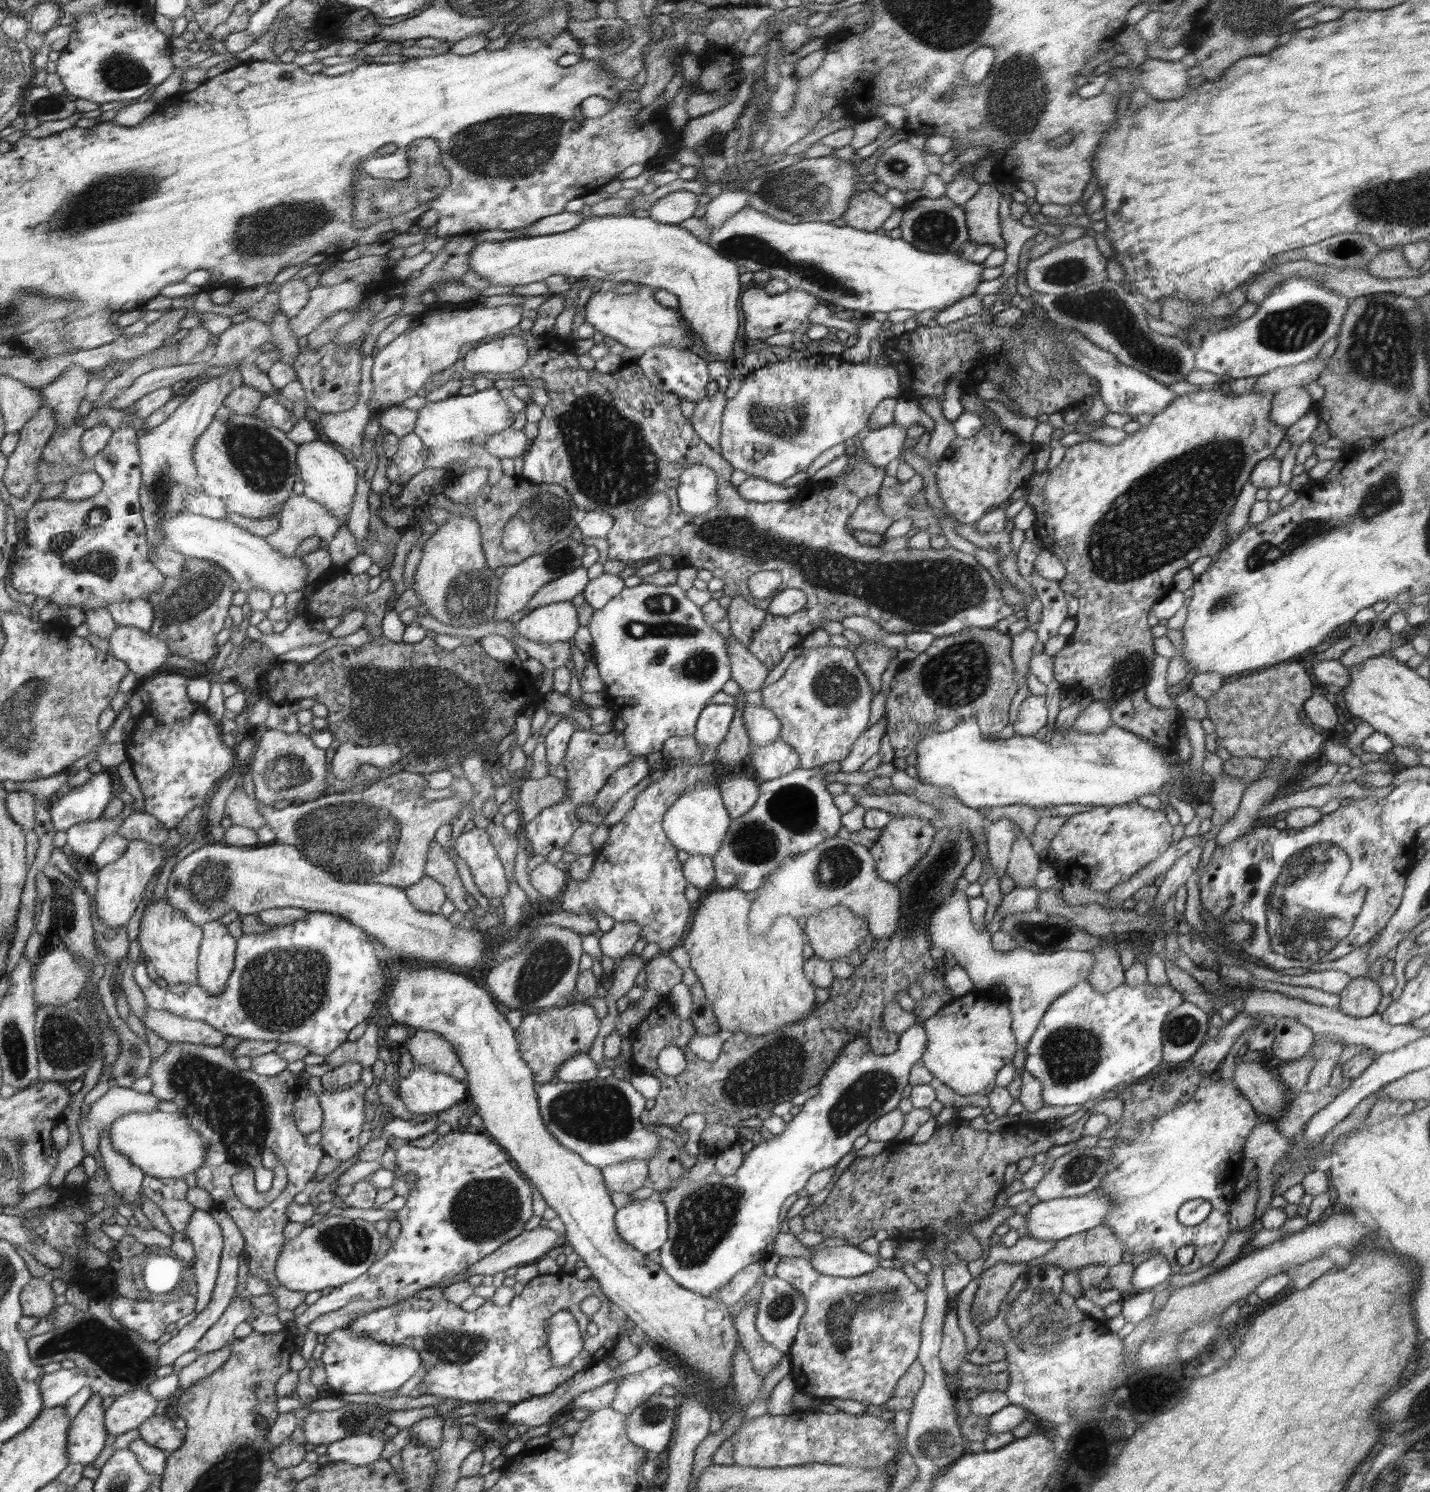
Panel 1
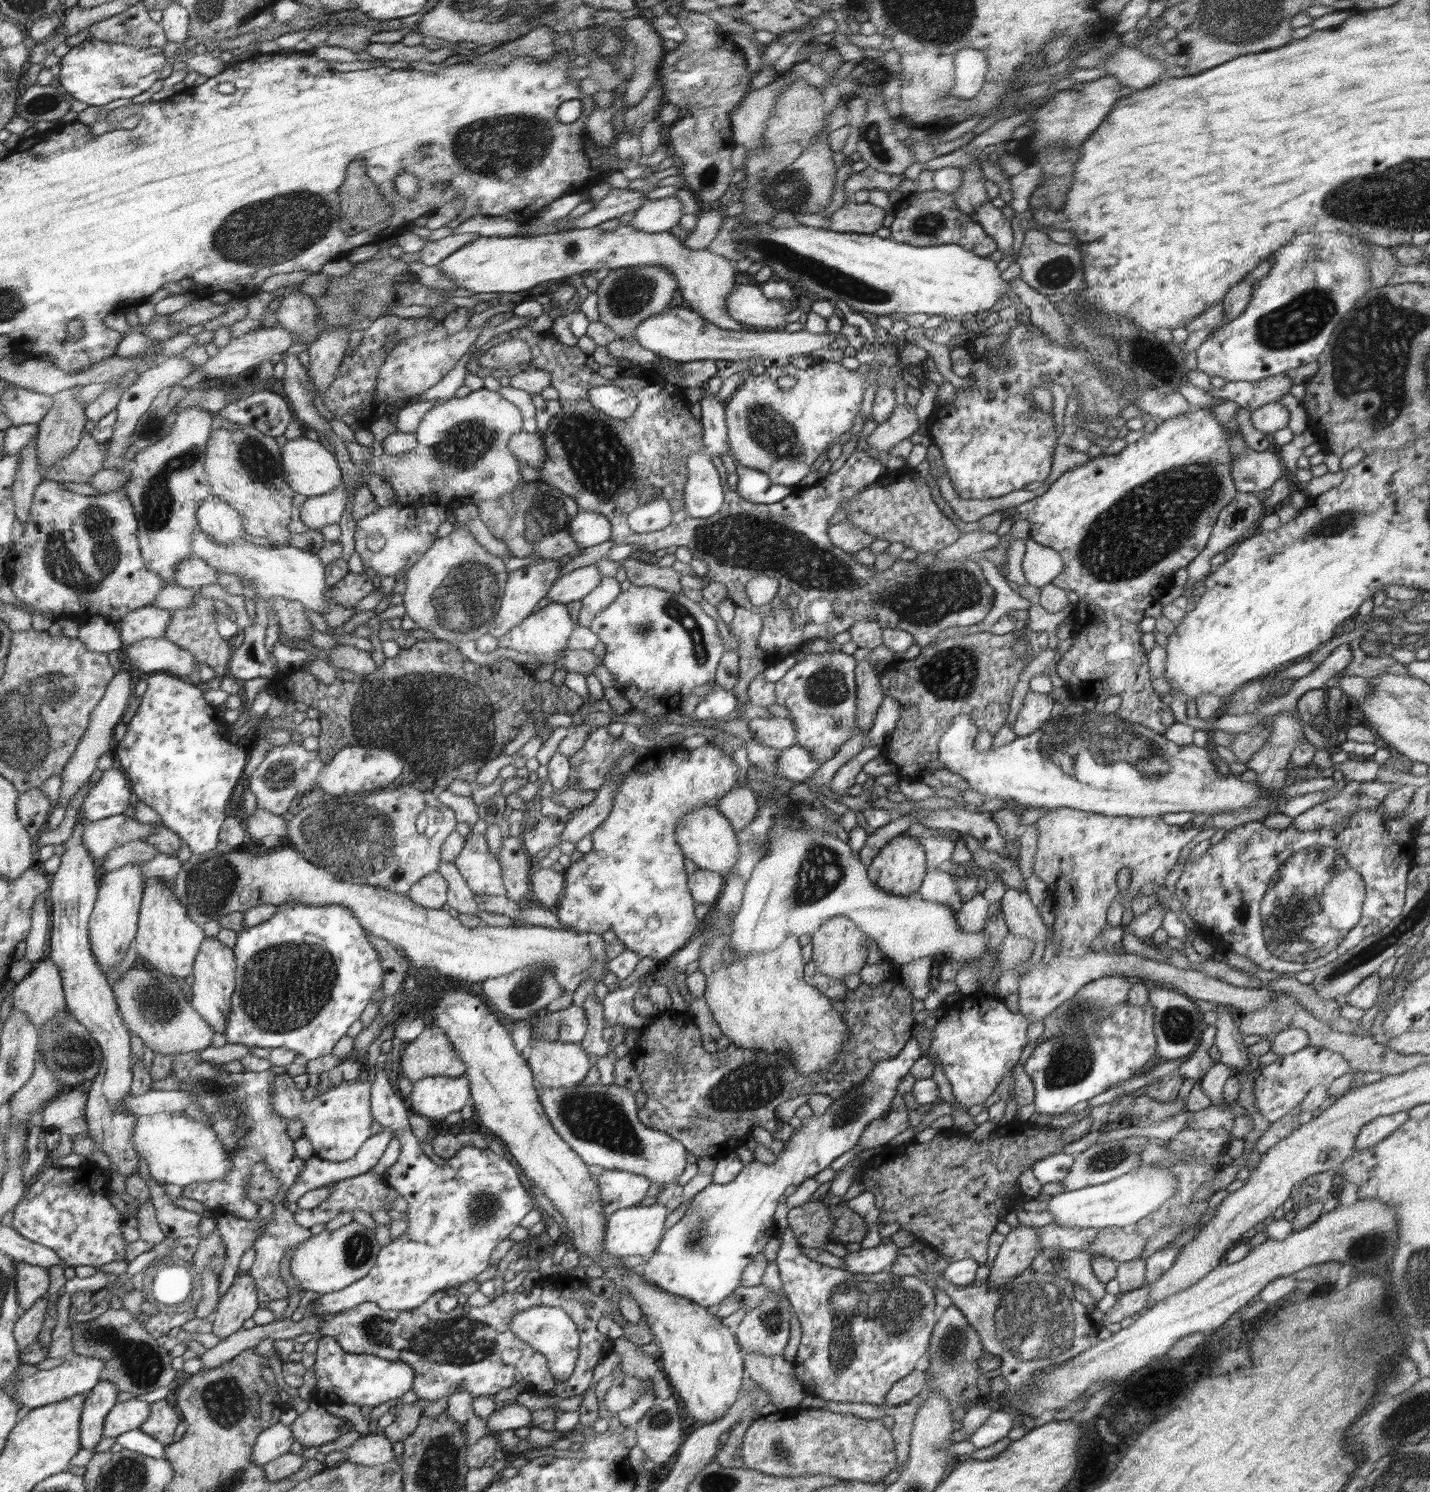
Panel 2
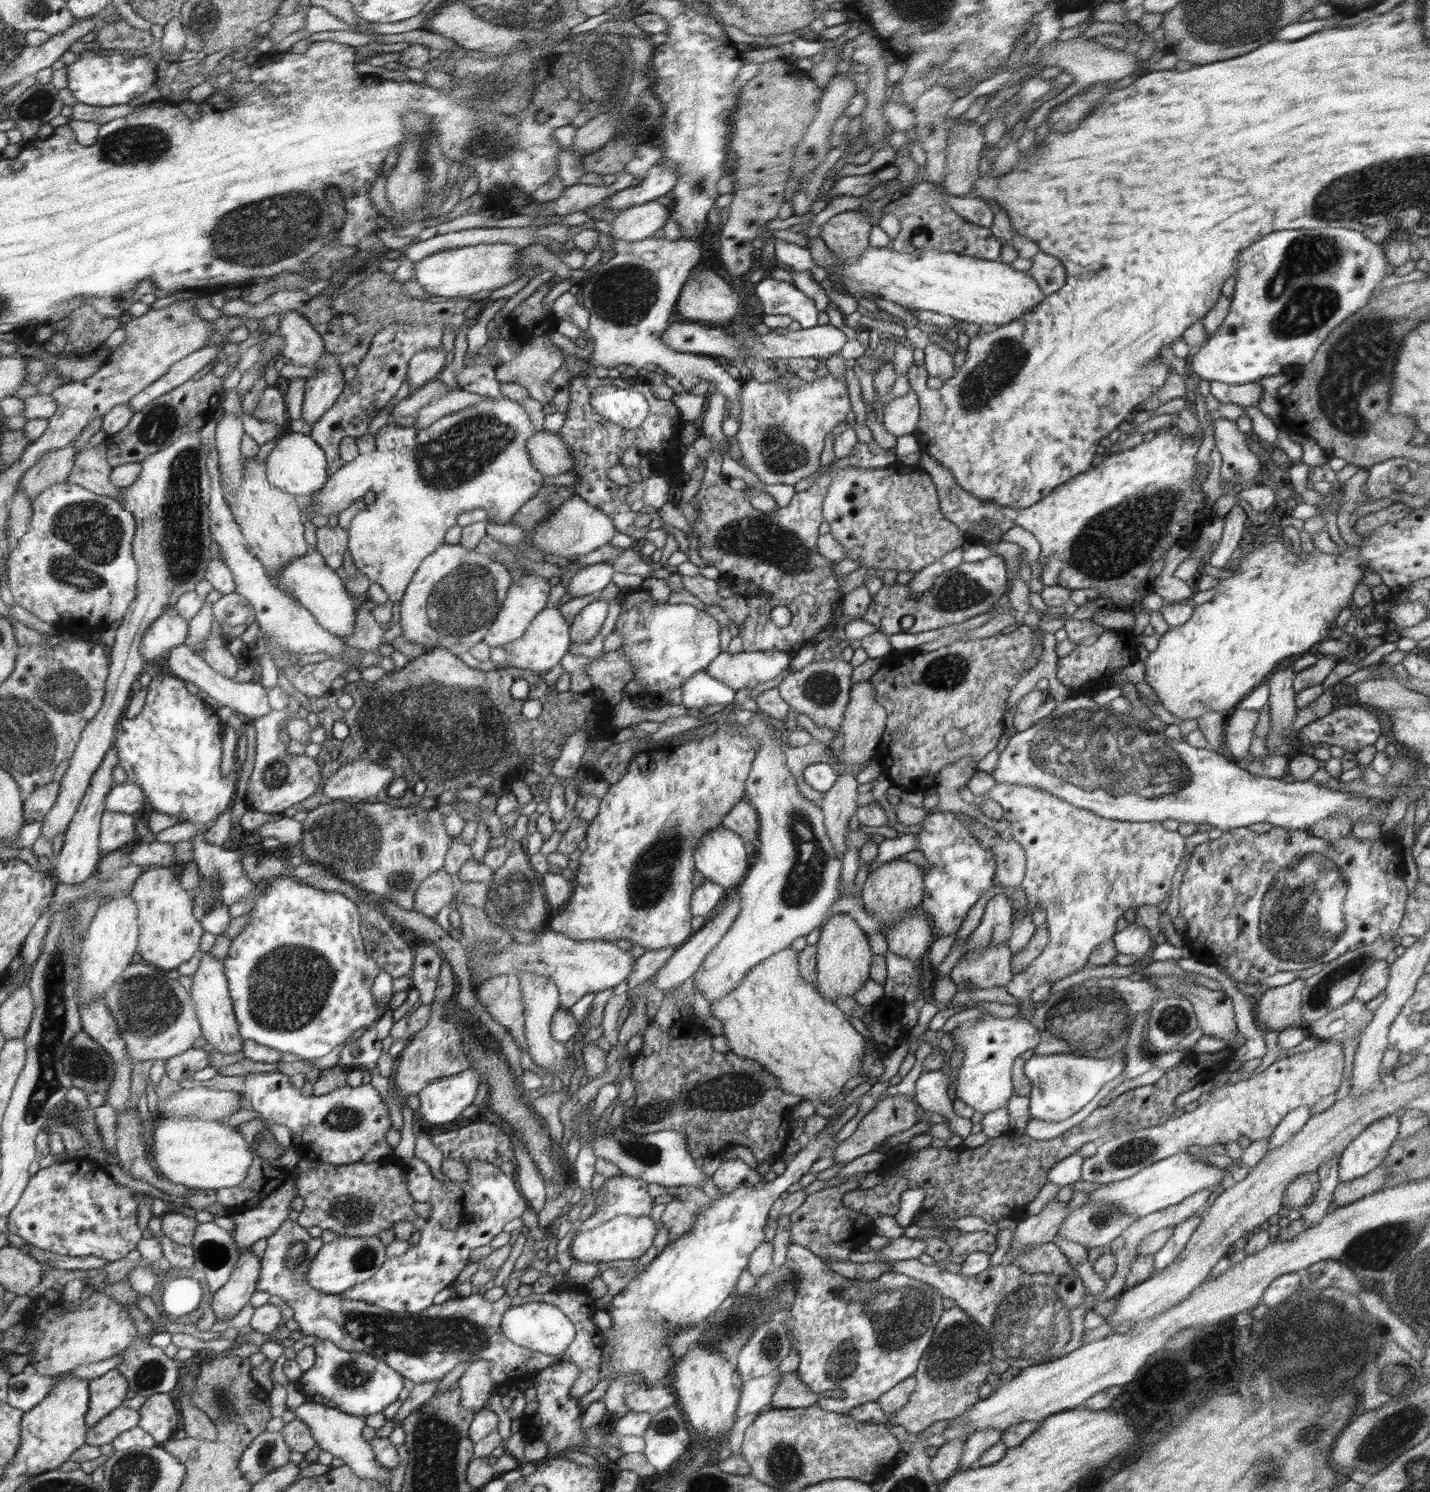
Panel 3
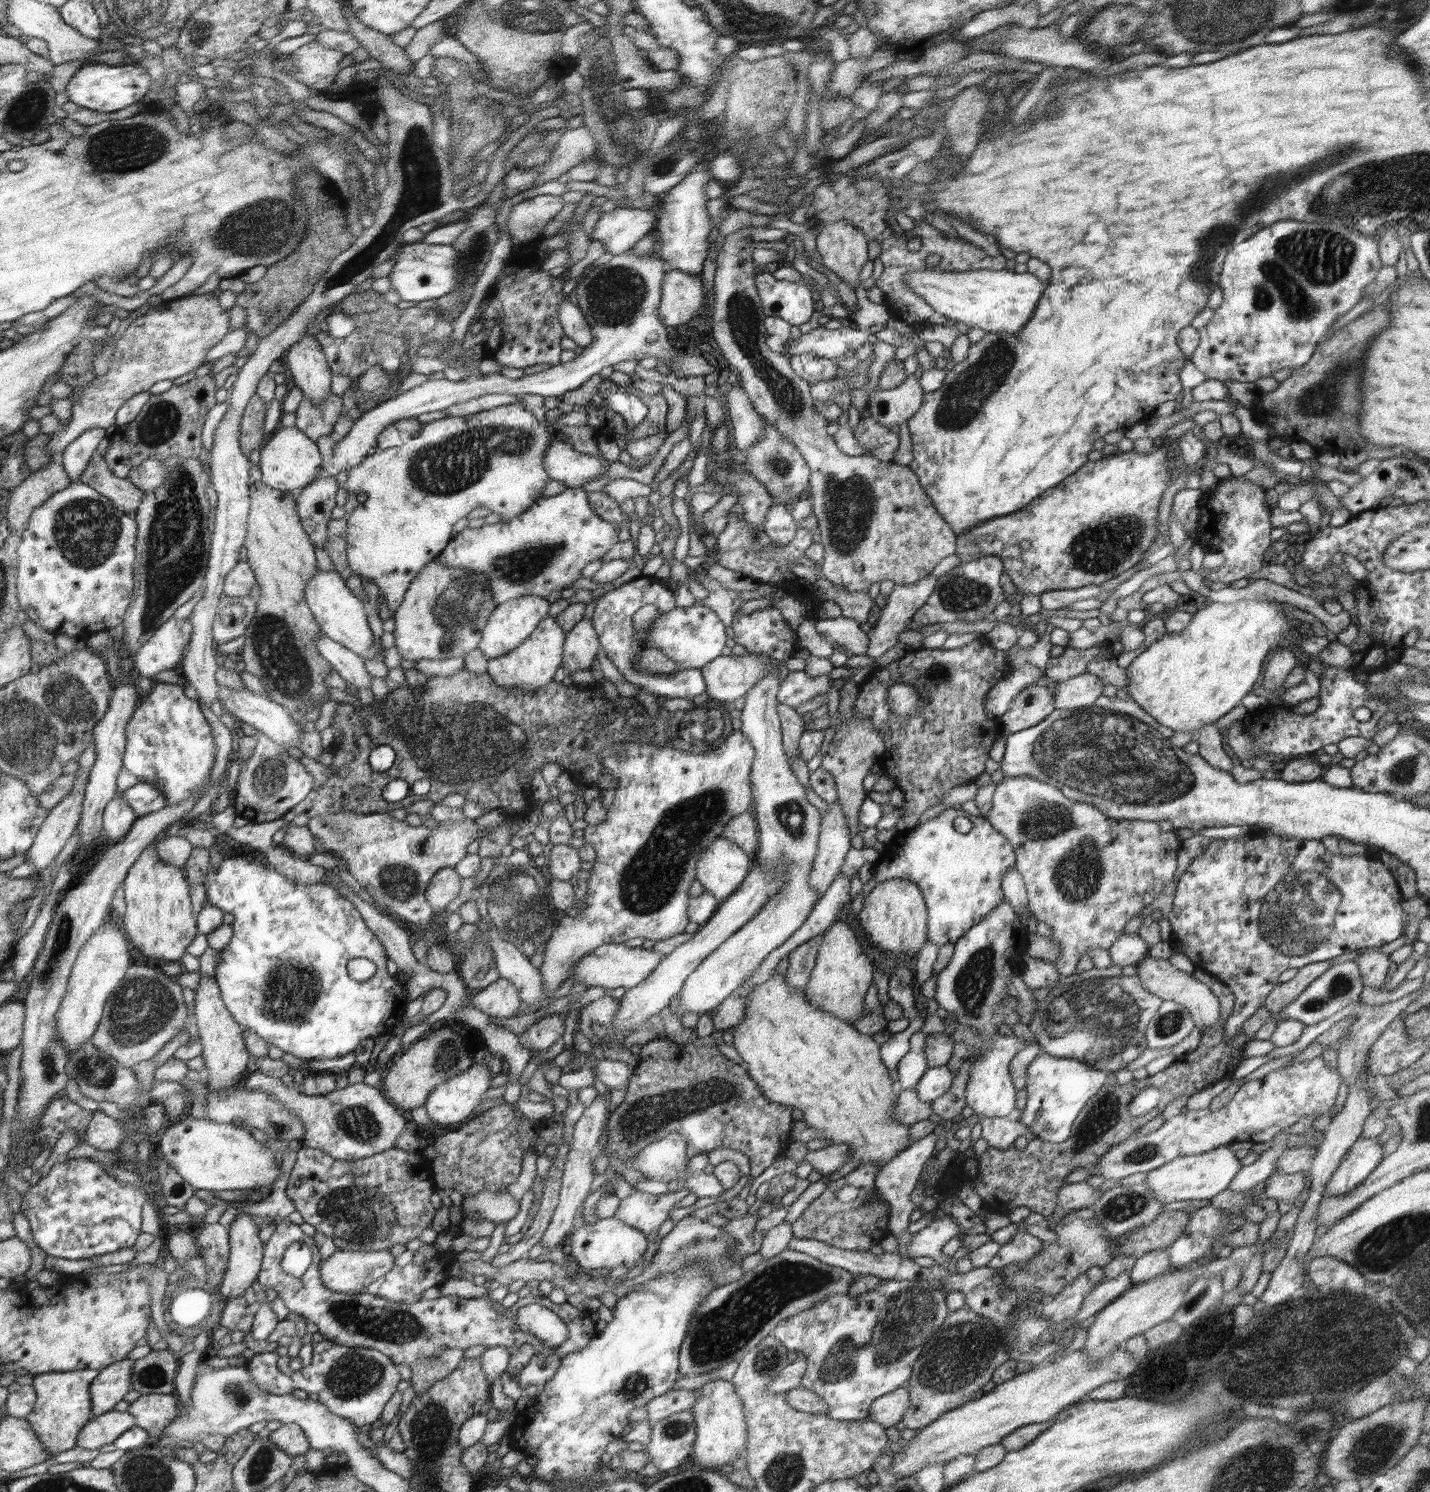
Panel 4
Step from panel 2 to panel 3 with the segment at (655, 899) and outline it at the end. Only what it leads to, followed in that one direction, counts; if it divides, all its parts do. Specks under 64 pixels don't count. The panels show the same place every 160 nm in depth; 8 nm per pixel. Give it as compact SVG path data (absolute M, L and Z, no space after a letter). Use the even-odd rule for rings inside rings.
M721 722L717 731L711 736L687 741L681 745L665 745L656 747L654 750L642 751L628 764L624 776L614 784L610 785L608 793L603 797L599 804L599 813L589 822L586 829L585 839L589 844L580 856L580 867L574 871L576 880L572 881L572 895L550 921L550 928L554 932L561 932L570 937L570 940L604 940L614 942L615 940L629 940L633 945L642 946L650 949L661 949L667 946L680 946L692 936L692 915L690 914L690 898L695 887L692 884L692 874L696 870L696 860L694 858L695 848L699 846L703 836L717 826L721 826L724 816L741 800L745 798L745 786L749 778L750 766L754 760L754 746L750 744L748 737L741 736L737 731L736 725Z

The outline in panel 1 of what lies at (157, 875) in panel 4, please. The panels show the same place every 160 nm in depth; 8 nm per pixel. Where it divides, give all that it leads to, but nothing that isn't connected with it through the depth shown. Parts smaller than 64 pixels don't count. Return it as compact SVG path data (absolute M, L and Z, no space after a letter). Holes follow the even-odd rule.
M162 897L148 905L141 917L138 944L141 946L144 958L152 962L158 976L164 978L170 985L197 984L199 976L197 964L200 962L201 940L204 929L194 924L185 912L174 908Z

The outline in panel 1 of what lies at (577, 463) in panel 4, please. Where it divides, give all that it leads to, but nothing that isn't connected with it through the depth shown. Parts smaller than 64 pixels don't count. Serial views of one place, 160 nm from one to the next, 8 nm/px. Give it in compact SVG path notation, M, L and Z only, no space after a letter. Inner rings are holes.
M509 427L502 432L493 434L485 443L487 451L502 458L516 458L523 456L530 448L531 441L525 433L524 429L513 429Z

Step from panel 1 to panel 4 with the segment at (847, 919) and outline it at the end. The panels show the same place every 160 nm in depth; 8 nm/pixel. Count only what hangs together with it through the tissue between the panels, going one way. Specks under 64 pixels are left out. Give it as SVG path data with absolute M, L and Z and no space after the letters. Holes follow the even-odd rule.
M838 919L823 935L804 992L805 997L814 1008L829 1012L853 1025L864 1016L864 996L872 984L874 978L872 974L874 974L874 966L868 962L868 956L862 952L854 930L850 930L850 926L845 921Z

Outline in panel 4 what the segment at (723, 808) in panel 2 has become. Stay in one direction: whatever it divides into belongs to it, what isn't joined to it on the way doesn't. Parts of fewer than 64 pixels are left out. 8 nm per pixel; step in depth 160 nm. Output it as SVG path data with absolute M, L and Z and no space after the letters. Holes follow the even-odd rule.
M751 810L743 812L734 819L723 831L724 836L737 844L744 852L750 856L756 856L760 846L760 826Z

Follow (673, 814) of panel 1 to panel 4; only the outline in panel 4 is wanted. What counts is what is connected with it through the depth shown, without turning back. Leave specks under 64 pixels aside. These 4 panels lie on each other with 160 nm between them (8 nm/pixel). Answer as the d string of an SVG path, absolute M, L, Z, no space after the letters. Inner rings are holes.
M724 835L707 848L697 862L697 879L704 891L714 895L719 902L738 891L738 886L749 874L750 858L733 841Z

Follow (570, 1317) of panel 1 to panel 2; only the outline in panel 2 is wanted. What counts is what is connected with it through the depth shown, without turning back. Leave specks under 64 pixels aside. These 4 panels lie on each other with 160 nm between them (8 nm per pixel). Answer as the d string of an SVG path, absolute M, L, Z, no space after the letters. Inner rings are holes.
M544 1305L530 1307L522 1312L517 1312L509 1320L509 1328L512 1329L514 1336L541 1352L548 1360L553 1376L560 1382L568 1380L568 1377L573 1375L575 1370L580 1342L578 1325L561 1308Z

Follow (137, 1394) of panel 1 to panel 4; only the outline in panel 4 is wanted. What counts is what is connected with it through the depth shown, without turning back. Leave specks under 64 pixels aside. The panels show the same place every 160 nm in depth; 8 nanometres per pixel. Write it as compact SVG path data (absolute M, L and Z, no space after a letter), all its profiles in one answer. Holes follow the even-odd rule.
M110 1412L96 1415L82 1428L77 1438L77 1446L86 1450L99 1450L104 1444L112 1444L130 1428L137 1426L137 1417L132 1413Z

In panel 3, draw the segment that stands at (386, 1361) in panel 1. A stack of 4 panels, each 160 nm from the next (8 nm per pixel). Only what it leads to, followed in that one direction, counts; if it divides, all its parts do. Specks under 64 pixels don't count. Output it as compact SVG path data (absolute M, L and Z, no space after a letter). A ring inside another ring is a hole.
M317 1339L315 1363L312 1369L302 1374L298 1384L304 1400L335 1408L352 1416L370 1416L382 1412L386 1406L396 1402L404 1388L404 1377L385 1360L368 1353L350 1352L334 1341Z

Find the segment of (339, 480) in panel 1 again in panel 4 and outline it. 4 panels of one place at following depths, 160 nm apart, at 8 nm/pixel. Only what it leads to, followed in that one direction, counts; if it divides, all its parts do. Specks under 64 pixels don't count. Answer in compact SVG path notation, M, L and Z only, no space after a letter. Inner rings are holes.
M281 425L269 437L270 440L261 450L259 462L262 483L278 491L295 494L316 480L321 471L321 462L324 460L316 441L310 440L310 437L306 436L306 433L303 433L299 428Z

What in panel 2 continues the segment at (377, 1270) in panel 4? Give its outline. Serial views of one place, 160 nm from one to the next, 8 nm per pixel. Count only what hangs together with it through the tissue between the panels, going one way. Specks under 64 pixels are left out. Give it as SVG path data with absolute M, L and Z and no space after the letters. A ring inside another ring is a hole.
M355 1221L332 1232L324 1230L294 1249L291 1273L303 1291L312 1290L320 1295L338 1292L364 1278L377 1264L376 1254L379 1254L380 1246L376 1238L370 1228Z

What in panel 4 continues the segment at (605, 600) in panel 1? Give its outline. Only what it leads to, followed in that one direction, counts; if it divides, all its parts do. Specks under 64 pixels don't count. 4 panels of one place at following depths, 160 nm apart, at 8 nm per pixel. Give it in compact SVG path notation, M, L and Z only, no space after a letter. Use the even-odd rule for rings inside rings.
M583 619L566 634L562 666L570 674L586 671L591 669L598 652L601 652L601 644L597 630L592 625L592 620Z

